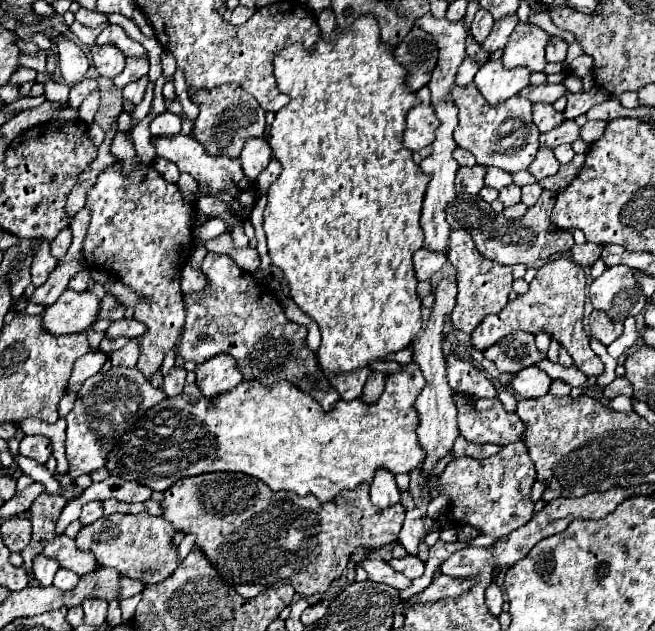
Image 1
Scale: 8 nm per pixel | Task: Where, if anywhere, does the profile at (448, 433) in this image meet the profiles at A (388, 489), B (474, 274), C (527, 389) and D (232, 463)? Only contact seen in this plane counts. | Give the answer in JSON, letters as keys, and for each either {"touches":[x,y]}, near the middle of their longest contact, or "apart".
{"A":"apart","B":{"touches":[456,297]},"C":"apart","D":{"touches":[418,413]}}

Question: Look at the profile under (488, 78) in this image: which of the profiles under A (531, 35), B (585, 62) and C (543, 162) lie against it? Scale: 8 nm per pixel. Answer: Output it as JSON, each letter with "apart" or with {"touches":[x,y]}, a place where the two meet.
{"A":{"touches":[514,67]},"B":"apart","C":"apart"}

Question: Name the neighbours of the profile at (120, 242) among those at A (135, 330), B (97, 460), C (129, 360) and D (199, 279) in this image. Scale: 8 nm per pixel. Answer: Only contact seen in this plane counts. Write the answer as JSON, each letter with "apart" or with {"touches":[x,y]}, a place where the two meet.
{"A":{"touches":[144,326]},"B":{"touches":[143,373]},"C":{"touches":[139,351]},"D":{"touches":[180,280]}}

